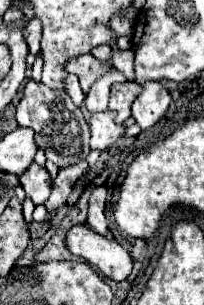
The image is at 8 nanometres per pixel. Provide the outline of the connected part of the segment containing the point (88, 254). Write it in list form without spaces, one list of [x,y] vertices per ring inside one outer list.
[[[74,225],[66,237],[68,249],[86,259],[90,265],[100,267],[100,271],[112,281],[128,279],[132,271],[130,253],[114,239],[96,235],[90,227]]]

